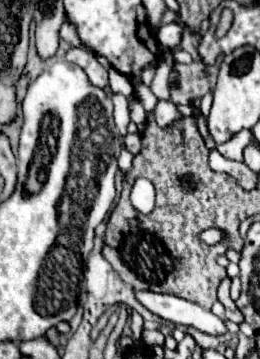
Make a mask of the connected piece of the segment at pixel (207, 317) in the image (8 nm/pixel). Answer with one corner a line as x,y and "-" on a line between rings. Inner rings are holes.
136,292
136,298
142,306
146,306
156,316
184,326
194,326
206,334
226,334
224,320
214,316
210,310
204,310
202,306
188,302
184,298
172,296
172,294
156,294
156,292

